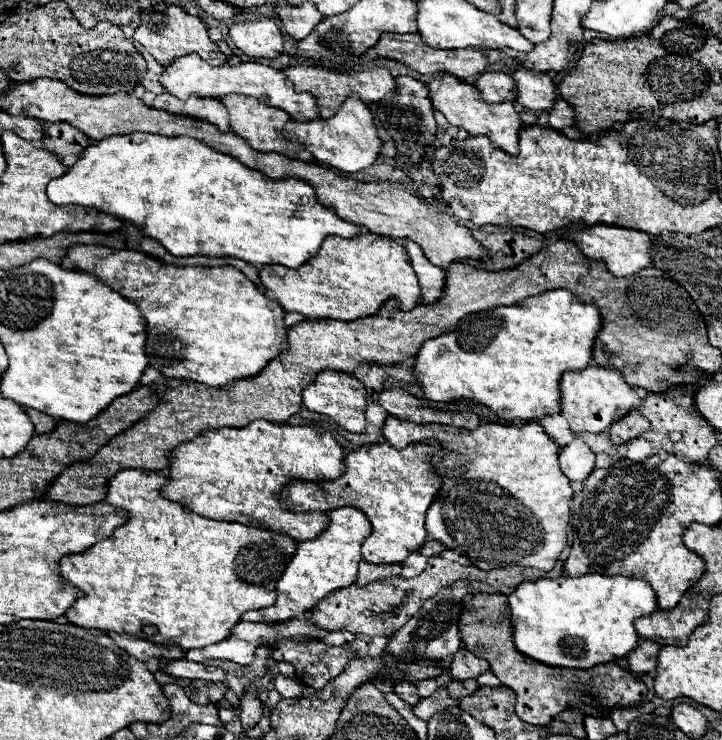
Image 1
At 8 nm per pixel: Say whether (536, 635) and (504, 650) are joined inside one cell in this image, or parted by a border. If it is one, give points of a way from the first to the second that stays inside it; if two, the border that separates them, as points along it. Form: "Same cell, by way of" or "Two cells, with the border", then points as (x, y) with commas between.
Two cells, with the border (507, 596), (513, 642), (515, 648), (521, 654), (547, 666), (574, 669), (589, 669), (594, 668), (597, 664), (611, 662)

